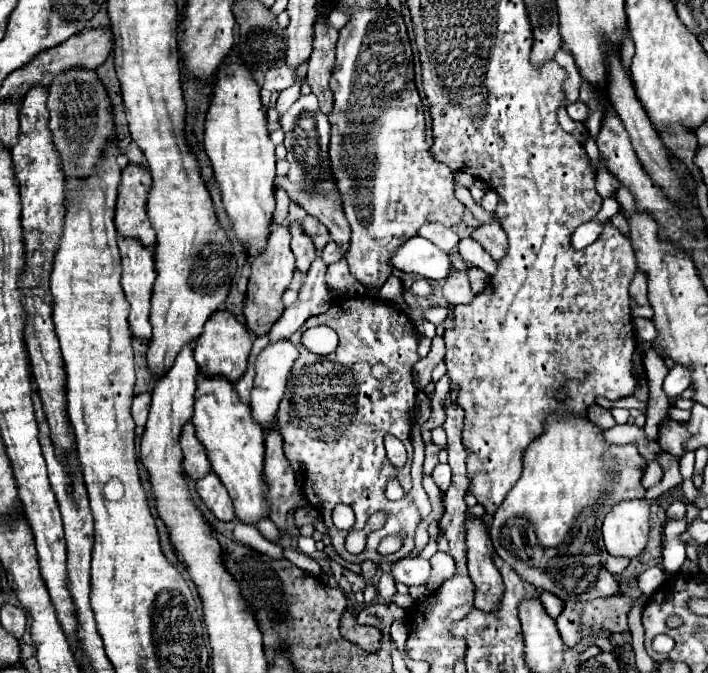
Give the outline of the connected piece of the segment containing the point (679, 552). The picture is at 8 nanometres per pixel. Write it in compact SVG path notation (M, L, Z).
M686 516L682 520L664 522L664 540L662 540L662 564L668 574L676 574L686 560L686 542L682 534L686 532Z

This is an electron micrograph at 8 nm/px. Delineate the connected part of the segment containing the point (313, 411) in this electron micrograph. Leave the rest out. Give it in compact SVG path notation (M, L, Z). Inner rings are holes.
M370 296L336 298L328 312L312 316L294 332L292 344L296 344L298 348L298 358L292 366L286 394L280 402L278 430L284 440L286 458L300 462L306 470L304 494L308 504L320 510L322 520L330 530L332 544L346 562L360 564L364 560L370 560L374 564L380 564L396 562L408 556L414 550L414 532L422 522L414 500L408 496L408 490L412 488L410 426L414 424L416 414L416 386L412 370L414 364L420 360L418 332L414 324L406 314L398 312L392 304L384 300L376 300ZM320 324L330 326L340 338L336 352L322 358L308 354L308 350L300 344L302 332ZM386 434L402 440L408 450L408 462L402 468L394 468L386 458ZM392 478L396 478L406 490L404 498L400 498L398 502L390 502L384 494L386 484ZM340 502L348 504L356 514L352 530L362 530L368 516L374 512L382 510L388 514L384 528L368 534L366 548L358 556L352 556L344 548L348 532L336 530L336 526L332 524L332 510ZM402 530L408 530L404 546L390 556L380 556L376 550L380 540Z

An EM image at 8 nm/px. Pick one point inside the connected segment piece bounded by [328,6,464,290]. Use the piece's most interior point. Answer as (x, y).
(402, 188)

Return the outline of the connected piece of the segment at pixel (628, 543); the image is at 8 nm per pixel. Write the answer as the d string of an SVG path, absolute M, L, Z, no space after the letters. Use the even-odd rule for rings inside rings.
M628 500L612 506L604 518L602 534L610 556L636 558L648 544L648 500Z

